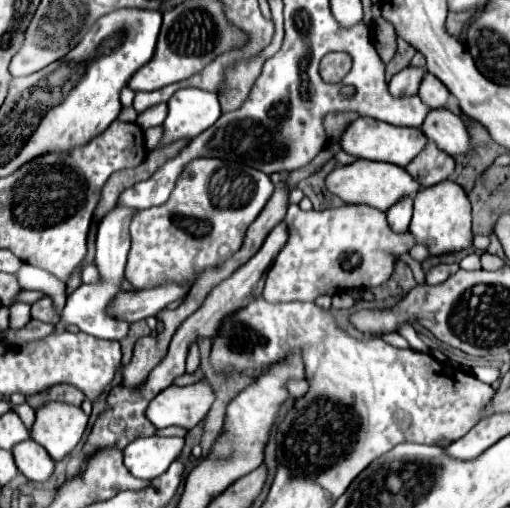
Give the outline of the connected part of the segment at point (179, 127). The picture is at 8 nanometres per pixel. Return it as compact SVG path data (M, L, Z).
M180 89L168 101L168 117L164 121L164 139L160 147L174 143L182 137L194 139L220 117L218 97L202 89Z

